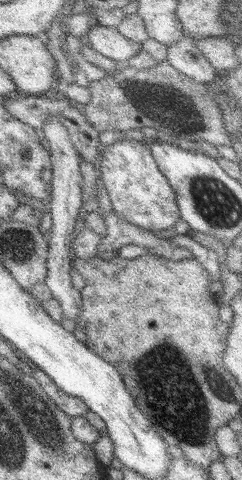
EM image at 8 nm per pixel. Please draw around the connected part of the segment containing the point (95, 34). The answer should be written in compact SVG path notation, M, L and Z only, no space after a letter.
M97 24L91 27L86 36L95 52L117 63L126 64L142 50L141 43L128 40L113 27L108 28Z

